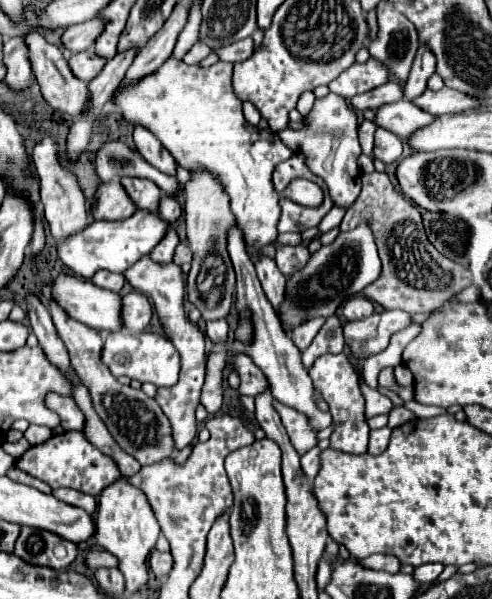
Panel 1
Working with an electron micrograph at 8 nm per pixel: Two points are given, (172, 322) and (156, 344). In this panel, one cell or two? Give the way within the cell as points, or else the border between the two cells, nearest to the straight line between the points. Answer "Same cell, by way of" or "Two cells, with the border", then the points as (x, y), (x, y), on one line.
Two cells, with the border (159, 388), (170, 388), (176, 385), (181, 371), (180, 354), (166, 337)

